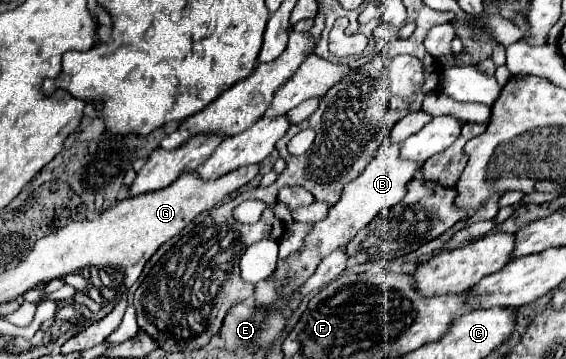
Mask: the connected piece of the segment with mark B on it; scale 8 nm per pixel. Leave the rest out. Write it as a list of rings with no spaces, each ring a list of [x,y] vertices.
[[[401,143],[381,147],[377,155],[371,159],[371,163],[365,167],[365,171],[343,189],[343,197],[339,199],[337,205],[329,209],[329,215],[323,221],[317,221],[313,225],[313,231],[305,237],[303,247],[295,255],[287,257],[285,261],[279,261],[275,273],[269,279],[255,285],[253,301],[257,307],[269,307],[279,297],[291,295],[299,285],[307,281],[307,277],[317,269],[323,257],[327,257],[331,251],[339,247],[345,247],[359,233],[359,229],[371,223],[383,209],[393,207],[405,197],[407,183],[415,177],[421,165],[417,161],[403,161],[403,157],[399,157],[399,145]]]

